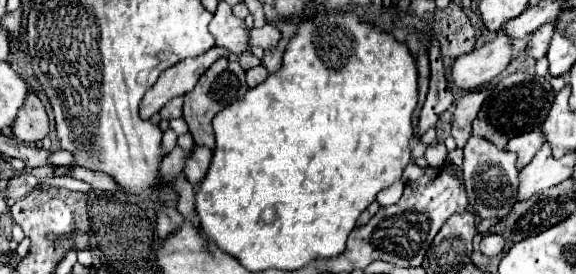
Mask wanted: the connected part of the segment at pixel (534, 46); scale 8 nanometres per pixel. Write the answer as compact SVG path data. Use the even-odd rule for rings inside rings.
M552 21L552 23L544 23L540 29L534 31L534 35L526 47L526 51L532 59L540 59L546 55L548 47L550 47L550 39L554 35L554 29L556 29L556 23Z

